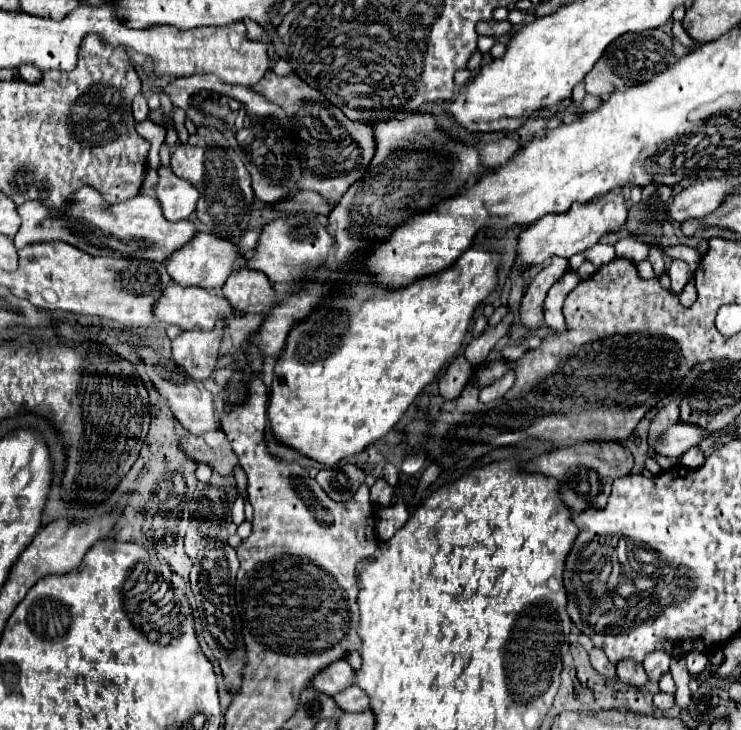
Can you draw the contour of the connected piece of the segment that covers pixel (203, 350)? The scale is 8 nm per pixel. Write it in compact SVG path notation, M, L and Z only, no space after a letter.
M222 325L214 331L184 331L172 341L172 357L176 365L192 379L206 381L216 365L218 347L222 339Z

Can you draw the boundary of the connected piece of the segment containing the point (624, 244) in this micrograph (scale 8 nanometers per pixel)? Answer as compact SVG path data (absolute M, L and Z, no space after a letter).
M634 237L620 239L620 241L614 245L614 249L616 249L616 255L618 255L618 257L632 259L634 263L638 263L638 261L642 261L642 259L648 257L648 245L642 243L642 241L638 241L638 239L634 239Z

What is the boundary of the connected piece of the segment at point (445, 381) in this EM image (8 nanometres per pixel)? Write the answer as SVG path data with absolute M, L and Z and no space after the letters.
M456 357L440 379L440 395L448 401L456 399L472 375L472 365L464 357Z

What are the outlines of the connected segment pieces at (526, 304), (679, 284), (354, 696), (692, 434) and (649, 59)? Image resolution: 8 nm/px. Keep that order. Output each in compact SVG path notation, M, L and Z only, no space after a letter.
M554 256L548 267L544 267L530 283L528 293L520 305L520 321L526 329L538 331L544 325L544 299L548 289L566 273L569 268L568 259Z
M672 261L668 275L672 279L672 291L674 293L680 293L684 289L684 285L690 281L690 271L688 271L688 265L684 261Z
M356 685L344 689L340 695L334 695L334 699L348 713L360 713L360 711L370 709L368 695L364 695L364 691L360 691L360 687L356 687Z
M676 423L668 431L662 433L662 437L656 443L656 451L660 455L678 457L684 455L684 451L698 447L708 435L708 431L700 431L700 427L692 427L690 423Z
M650 29L644 33L626 33L618 37L612 45L606 47L604 55L596 61L592 71L586 75L584 85L590 95L596 95L600 99L606 99L606 95L612 95L614 91L628 89L632 85L640 85L674 61L674 49L672 49L672 37L666 35L662 29Z

